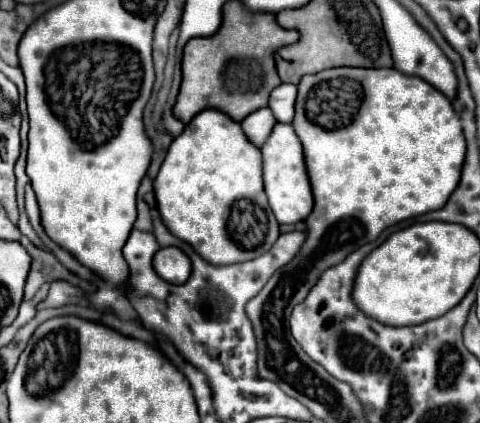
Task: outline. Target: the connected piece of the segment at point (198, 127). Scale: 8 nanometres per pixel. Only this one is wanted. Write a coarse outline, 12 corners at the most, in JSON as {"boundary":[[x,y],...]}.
{"boundary":[[206,110],[154,180],[168,232],[214,266],[266,254],[260,150]]}

